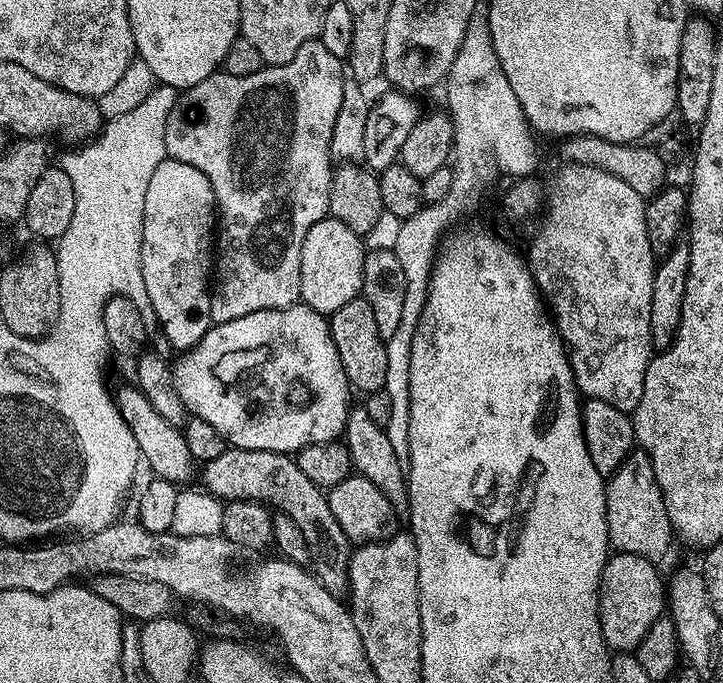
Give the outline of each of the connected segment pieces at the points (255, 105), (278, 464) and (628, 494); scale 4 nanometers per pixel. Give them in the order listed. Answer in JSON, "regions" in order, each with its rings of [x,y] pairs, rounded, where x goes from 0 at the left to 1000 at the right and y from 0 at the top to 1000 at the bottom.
{"regions":[[[[438,56],[423,61],[423,67],[418,67],[418,73],[412,73],[412,79],[407,79],[407,85],[401,85],[398,94],[379,94],[367,97],[362,102],[357,102],[357,108],[340,108],[339,111],[325,111],[308,102],[300,102],[292,111],[286,111],[279,120],[274,120],[266,129],[256,129],[248,136],[241,161],[235,161],[235,173],[230,179],[230,224],[237,233],[246,237],[257,237],[257,243],[263,243],[268,249],[274,249],[278,258],[288,264],[288,269],[296,278],[296,290],[299,291],[299,303],[302,306],[302,347],[304,346],[304,376],[296,381],[296,420],[292,423],[288,436],[288,460],[293,474],[306,474],[307,471],[324,471],[324,466],[335,466],[335,460],[351,460],[351,454],[385,454],[386,451],[400,451],[402,445],[415,439],[415,379],[418,378],[418,348],[423,348],[423,343],[429,338],[429,331],[434,331],[434,325],[447,322],[455,315],[454,291],[456,290],[456,266],[459,265],[459,253],[462,250],[462,236],[459,233],[459,221],[456,220],[456,196],[462,196],[462,173],[467,173],[467,155],[473,155],[473,132],[479,116],[477,89],[462,85],[462,79],[456,79],[456,73],[451,73],[451,67],[445,67],[445,61]]],[[[315,653],[302,671],[281,675],[279,685],[279,714],[289,728],[299,728],[306,735],[357,732],[378,745],[387,744],[382,747],[400,755],[412,776],[418,776],[418,788],[423,788],[429,805],[429,829],[443,857],[461,870],[481,867],[481,824],[490,807],[488,792],[483,791],[479,776],[467,770],[467,758],[462,758],[462,747],[456,747],[450,716],[429,706],[400,663]]],[[[889,659],[874,660],[852,693],[840,698],[838,770],[841,795],[852,808],[882,811],[903,823],[913,823],[932,792],[918,725],[905,700],[905,682]]]]}

